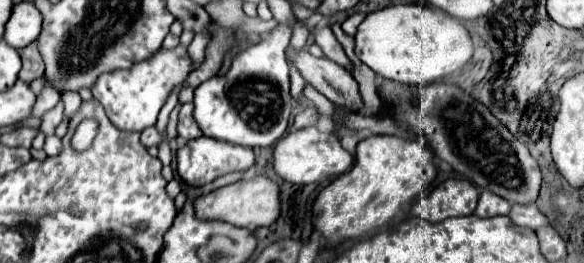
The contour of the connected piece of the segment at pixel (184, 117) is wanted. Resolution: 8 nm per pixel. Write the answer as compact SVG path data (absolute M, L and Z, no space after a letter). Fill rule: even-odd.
M185 103L185 105L181 105L177 133L179 133L179 137L185 139L185 141L191 141L191 139L197 139L197 137L203 135L201 129L197 127L195 119L193 119L193 103Z

